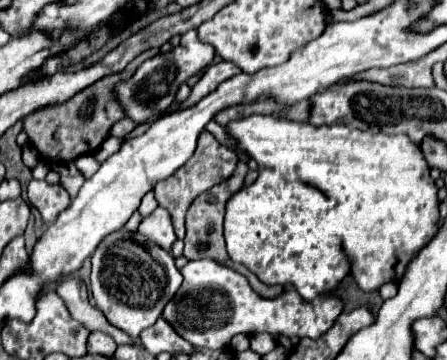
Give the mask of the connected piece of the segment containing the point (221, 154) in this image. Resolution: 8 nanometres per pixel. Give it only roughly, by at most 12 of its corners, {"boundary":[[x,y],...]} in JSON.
{"boundary":[[211,132],[165,182],[155,200],[169,210],[179,240],[185,214],[205,190],[225,182],[237,154]]}

